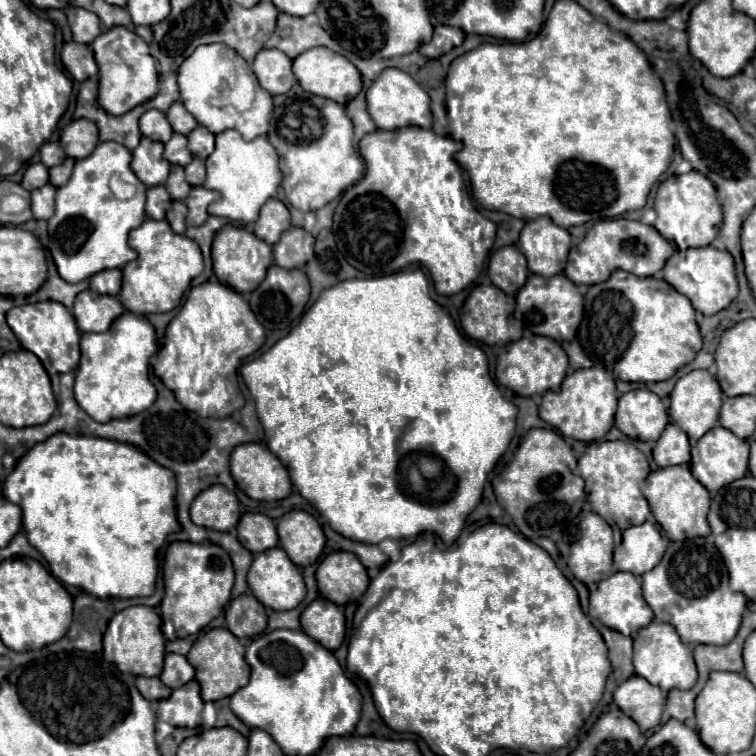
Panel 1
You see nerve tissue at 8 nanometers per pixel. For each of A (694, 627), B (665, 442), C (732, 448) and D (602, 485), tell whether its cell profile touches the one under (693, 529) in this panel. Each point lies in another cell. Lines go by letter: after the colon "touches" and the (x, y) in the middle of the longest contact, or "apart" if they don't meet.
A: touches (701, 536)
B: touches (674, 464)
C: touches (698, 480)
D: touches (645, 497)

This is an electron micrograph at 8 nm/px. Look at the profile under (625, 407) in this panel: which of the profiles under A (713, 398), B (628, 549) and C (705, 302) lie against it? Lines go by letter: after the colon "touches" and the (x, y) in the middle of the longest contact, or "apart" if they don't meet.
A: touches (667, 411)
B: apart
C: apart

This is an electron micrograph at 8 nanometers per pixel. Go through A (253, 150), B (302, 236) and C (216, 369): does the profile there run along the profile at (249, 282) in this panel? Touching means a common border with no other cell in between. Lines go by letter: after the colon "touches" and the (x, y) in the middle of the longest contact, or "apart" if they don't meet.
A: touches (239, 224)
B: touches (272, 255)
C: touches (228, 286)

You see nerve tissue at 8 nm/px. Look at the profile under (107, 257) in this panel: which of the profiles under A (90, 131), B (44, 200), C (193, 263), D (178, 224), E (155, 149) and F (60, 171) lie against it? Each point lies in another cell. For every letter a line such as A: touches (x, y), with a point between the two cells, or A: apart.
A: touches (89, 154)
B: touches (54, 204)
C: touches (131, 246)
D: apart
E: touches (135, 173)
F: touches (69, 176)

